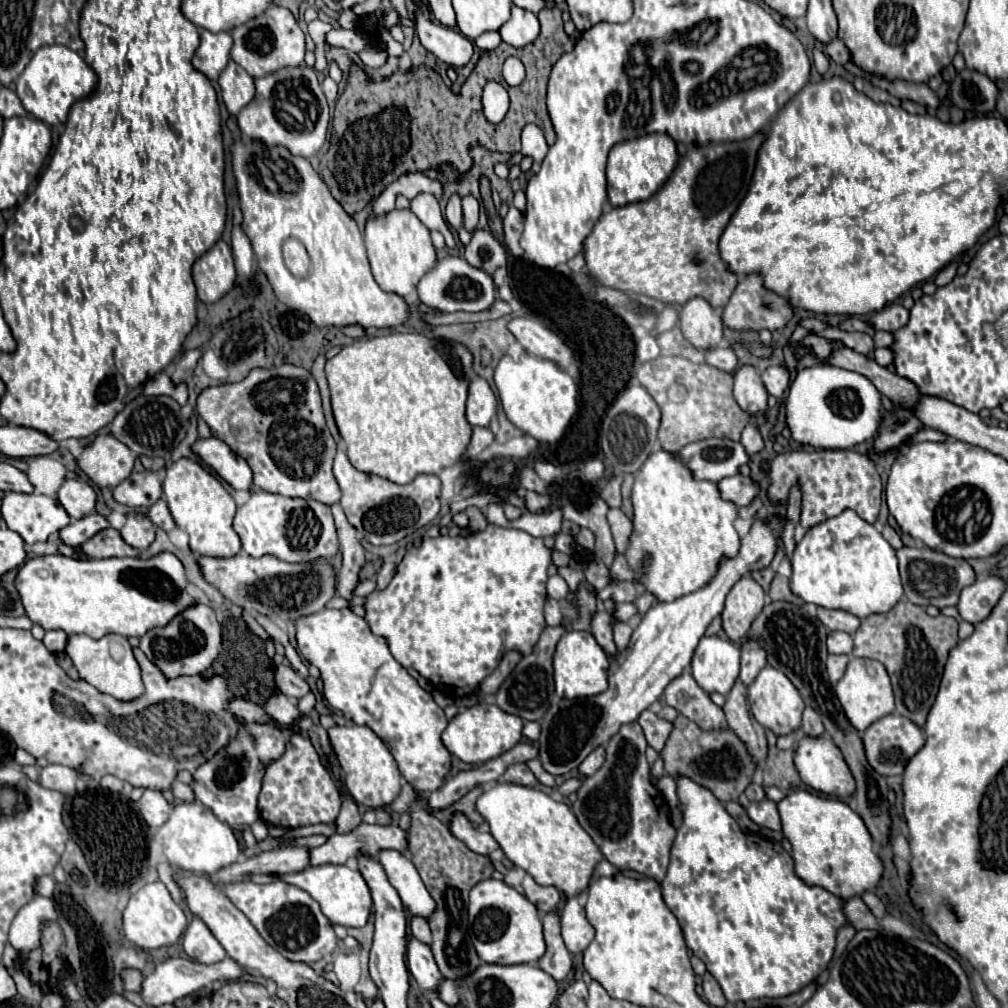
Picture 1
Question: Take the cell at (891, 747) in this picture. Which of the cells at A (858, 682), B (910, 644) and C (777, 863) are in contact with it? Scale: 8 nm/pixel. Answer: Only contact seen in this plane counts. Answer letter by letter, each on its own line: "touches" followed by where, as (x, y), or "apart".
A: touches (876, 720)
B: touches (908, 719)
C: apart

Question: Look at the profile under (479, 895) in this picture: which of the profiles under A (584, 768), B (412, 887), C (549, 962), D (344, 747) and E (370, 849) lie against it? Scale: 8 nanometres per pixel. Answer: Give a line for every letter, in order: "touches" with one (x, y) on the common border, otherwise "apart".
A: apart
B: apart
C: touches (543, 938)
D: apart
E: apart

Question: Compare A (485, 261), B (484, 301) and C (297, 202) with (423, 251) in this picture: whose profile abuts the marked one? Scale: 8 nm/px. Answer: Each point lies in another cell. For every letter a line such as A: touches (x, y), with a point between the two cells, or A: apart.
A: apart
B: touches (426, 273)
C: touches (372, 272)

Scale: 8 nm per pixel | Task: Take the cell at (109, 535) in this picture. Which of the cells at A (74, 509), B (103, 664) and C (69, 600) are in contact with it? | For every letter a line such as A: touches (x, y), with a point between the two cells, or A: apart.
A: apart
B: apart
C: touches (111, 557)

